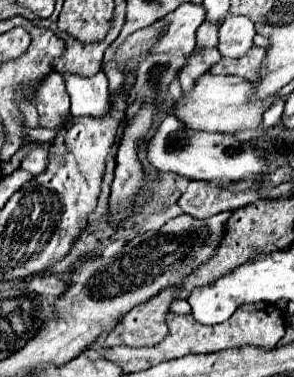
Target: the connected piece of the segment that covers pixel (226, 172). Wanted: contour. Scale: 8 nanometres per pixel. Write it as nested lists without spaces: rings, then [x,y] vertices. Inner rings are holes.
[[[173,114],[165,116],[151,140],[147,142],[147,160],[161,172],[175,172],[189,180],[207,180],[229,184],[237,180],[249,180],[253,174],[267,172],[267,162],[253,154],[253,148],[237,152],[237,138],[233,134],[209,134],[187,128]]]

